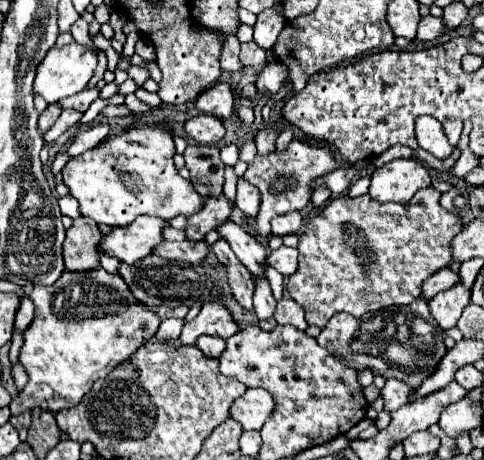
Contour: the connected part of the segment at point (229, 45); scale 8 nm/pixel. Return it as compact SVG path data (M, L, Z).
M227 36L223 42L221 68L225 72L239 72L243 68L241 60L239 60L239 40L235 36Z

